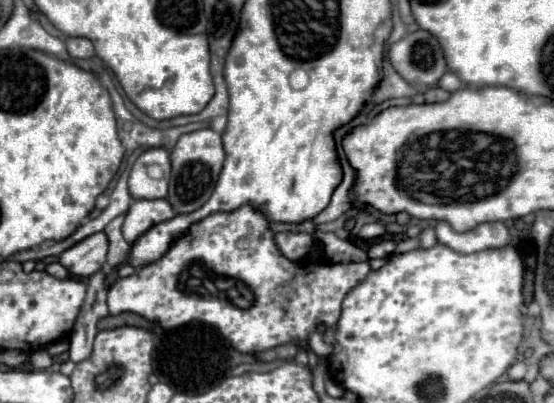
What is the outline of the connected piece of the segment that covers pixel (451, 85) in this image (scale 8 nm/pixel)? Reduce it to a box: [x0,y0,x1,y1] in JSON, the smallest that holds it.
[438,71,464,93]

